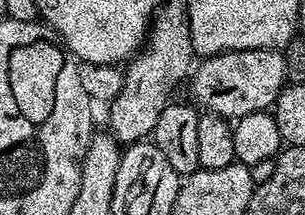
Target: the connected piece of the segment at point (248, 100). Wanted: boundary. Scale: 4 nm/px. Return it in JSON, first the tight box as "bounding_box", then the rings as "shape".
{"bounding_box":[189,50,287,120],"shape":[[[231,50],[228,54],[213,54],[211,58],[201,59],[193,71],[189,86],[195,107],[207,114],[237,120],[252,112],[269,111],[287,82],[286,60],[279,51]]]}

